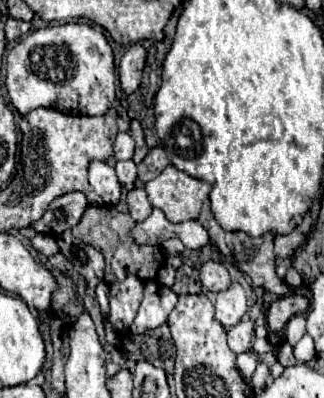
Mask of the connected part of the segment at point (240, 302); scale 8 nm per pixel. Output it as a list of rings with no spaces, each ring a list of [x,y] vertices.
[[[233,282],[227,290],[217,294],[215,300],[215,318],[225,326],[231,328],[233,324],[237,324],[247,312],[247,298],[245,292],[241,288],[241,284]]]

